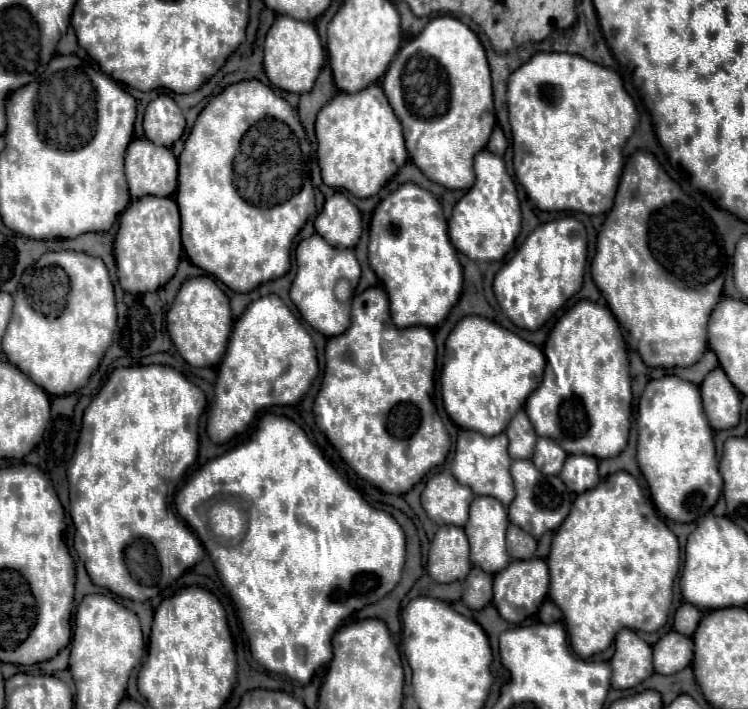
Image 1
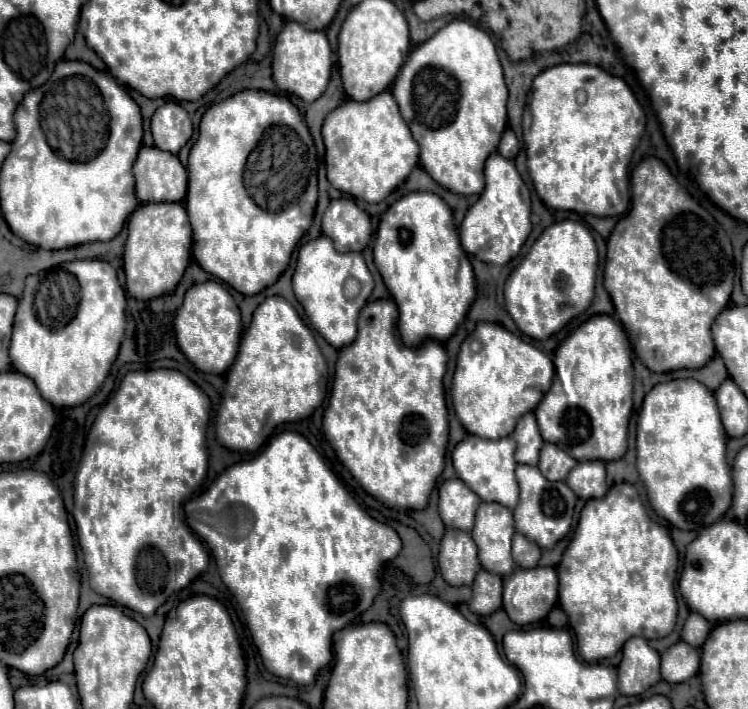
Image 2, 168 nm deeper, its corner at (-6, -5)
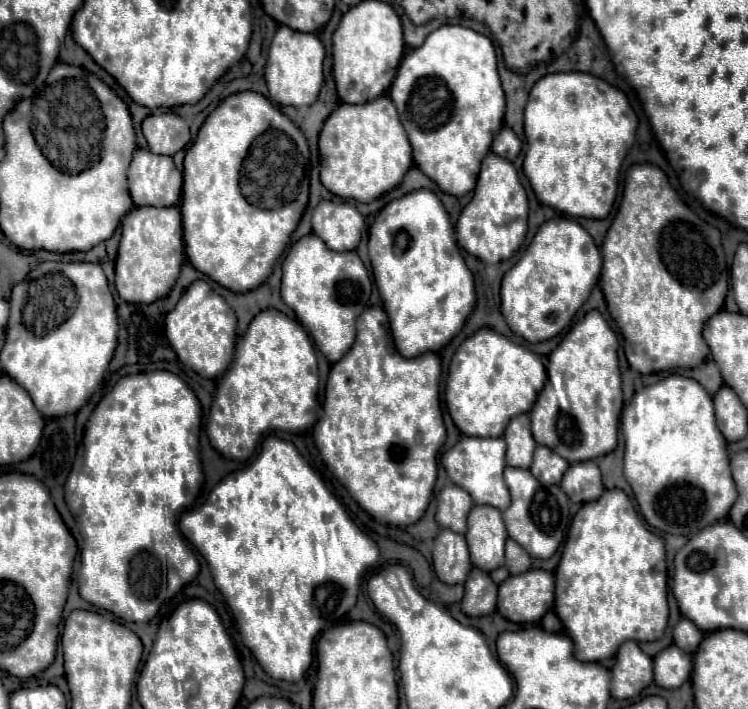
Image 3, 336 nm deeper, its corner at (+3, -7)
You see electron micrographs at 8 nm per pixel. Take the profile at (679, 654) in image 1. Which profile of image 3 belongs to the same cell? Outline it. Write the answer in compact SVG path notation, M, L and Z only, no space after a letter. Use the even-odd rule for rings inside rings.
M676 645L666 647L654 657L654 681L660 687L676 689L690 679L690 673L692 657L682 649L676 649Z

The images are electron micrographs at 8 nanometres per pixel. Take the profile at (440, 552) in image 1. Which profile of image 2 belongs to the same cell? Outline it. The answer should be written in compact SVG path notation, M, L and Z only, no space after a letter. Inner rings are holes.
M447 529L439 547L439 571L449 585L471 585L479 571L477 545L465 531Z

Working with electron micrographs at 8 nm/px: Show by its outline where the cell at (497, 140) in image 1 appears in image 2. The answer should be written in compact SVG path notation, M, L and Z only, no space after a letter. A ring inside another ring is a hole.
M505 129L497 151L501 155L505 155L505 159L515 159L515 155L519 153L519 141L517 141L517 137L515 137L515 133L511 129Z

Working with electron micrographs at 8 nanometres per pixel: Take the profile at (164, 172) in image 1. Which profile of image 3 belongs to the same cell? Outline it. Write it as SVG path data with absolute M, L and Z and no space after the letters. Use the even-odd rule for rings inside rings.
M136 149L128 169L128 185L134 205L170 207L180 201L182 173L176 169L172 157Z

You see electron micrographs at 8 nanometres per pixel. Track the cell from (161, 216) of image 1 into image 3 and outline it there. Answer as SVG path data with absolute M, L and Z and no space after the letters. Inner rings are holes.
M178 206L170 207L134 207L122 221L122 239L116 259L116 291L128 303L154 303L170 293L174 287L180 267L184 261L184 243L182 243L182 220Z

